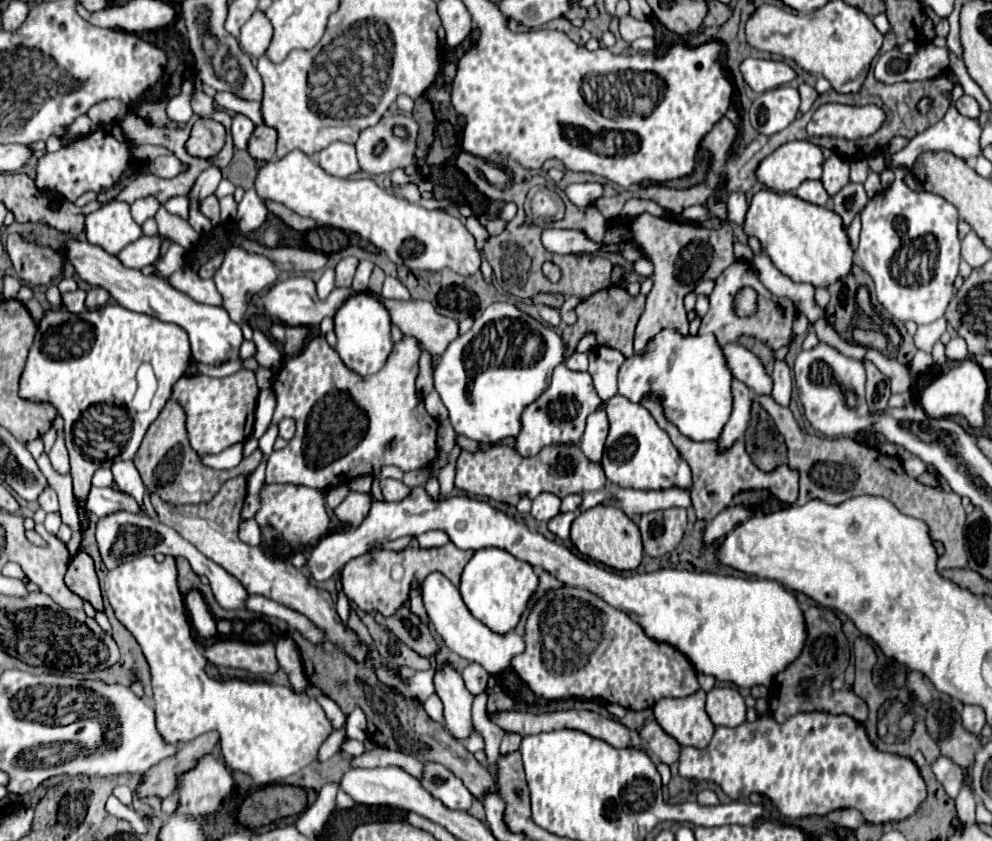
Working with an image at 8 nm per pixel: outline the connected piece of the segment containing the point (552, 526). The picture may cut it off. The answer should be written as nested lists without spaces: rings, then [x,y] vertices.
[[[560,512],[560,514],[556,514],[554,518],[548,520],[548,530],[552,534],[556,534],[558,538],[568,540],[570,538],[570,524],[572,524],[574,516],[576,516],[574,512]]]

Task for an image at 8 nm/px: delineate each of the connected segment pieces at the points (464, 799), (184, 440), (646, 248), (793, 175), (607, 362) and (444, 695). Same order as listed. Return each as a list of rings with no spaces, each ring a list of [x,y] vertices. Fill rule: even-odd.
[[[426,762],[424,766],[426,766],[424,778],[420,782],[424,784],[424,788],[428,788],[428,792],[432,792],[432,796],[436,796],[450,810],[468,810],[470,808],[472,794],[462,784],[462,780],[452,776],[452,772],[448,772],[440,764]]]
[[[168,400],[160,416],[152,422],[148,428],[140,452],[134,458],[134,464],[144,480],[144,486],[148,492],[158,492],[166,502],[172,504],[200,504],[214,498],[214,494],[220,490],[220,486],[238,474],[250,474],[256,470],[256,466],[262,462],[264,454],[262,450],[254,450],[250,456],[246,456],[236,468],[230,470],[214,470],[200,462],[200,456],[192,450],[186,434],[186,412],[176,400]]]
[[[648,212],[638,214],[632,220],[610,220],[610,228],[612,226],[626,226],[632,242],[654,264],[654,288],[646,298],[646,310],[640,316],[634,338],[634,352],[642,356],[648,342],[662,330],[674,330],[676,334],[686,336],[688,318],[684,310],[684,296],[692,292],[702,278],[718,278],[730,264],[736,262],[732,254],[732,228],[724,224],[718,230],[710,230],[690,222],[658,218]]]
[[[806,140],[786,142],[768,154],[756,168],[756,178],[774,192],[794,192],[802,180],[822,176],[822,150]]]
[[[598,346],[588,352],[588,358],[590,358],[588,374],[594,380],[598,396],[602,400],[610,400],[618,392],[616,376],[618,376],[620,366],[624,364],[626,356],[620,350],[614,350],[608,346]]]
[[[444,662],[438,670],[434,670],[434,688],[444,704],[446,730],[454,738],[466,740],[474,732],[470,720],[474,696],[464,688],[462,676],[450,666],[450,662]]]

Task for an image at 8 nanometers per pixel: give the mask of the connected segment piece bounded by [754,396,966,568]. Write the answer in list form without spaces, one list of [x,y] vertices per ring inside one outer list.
[[[756,396],[754,398],[762,408],[772,416],[778,432],[784,436],[788,446],[788,464],[790,468],[800,470],[800,496],[798,504],[806,504],[810,500],[822,500],[826,504],[842,504],[844,500],[856,496],[882,496],[890,500],[902,514],[914,516],[926,522],[930,530],[930,538],[944,544],[946,554],[940,558],[940,568],[960,568],[966,566],[966,550],[964,550],[964,508],[960,504],[960,496],[954,492],[946,492],[940,488],[924,488],[924,484],[910,478],[902,462],[898,458],[886,456],[874,448],[862,446],[852,438],[818,438],[800,430],[794,420],[790,408],[782,408],[772,400],[772,396]]]

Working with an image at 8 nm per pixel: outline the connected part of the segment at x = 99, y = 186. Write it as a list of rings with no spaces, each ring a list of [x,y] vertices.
[[[110,122],[110,124],[100,124],[94,132],[72,140],[70,144],[62,146],[58,152],[44,154],[38,160],[34,184],[38,190],[62,194],[66,200],[74,202],[78,196],[82,196],[88,190],[98,194],[100,190],[112,188],[120,180],[120,176],[134,164],[136,162],[132,160],[130,142],[122,132],[120,122]]]

